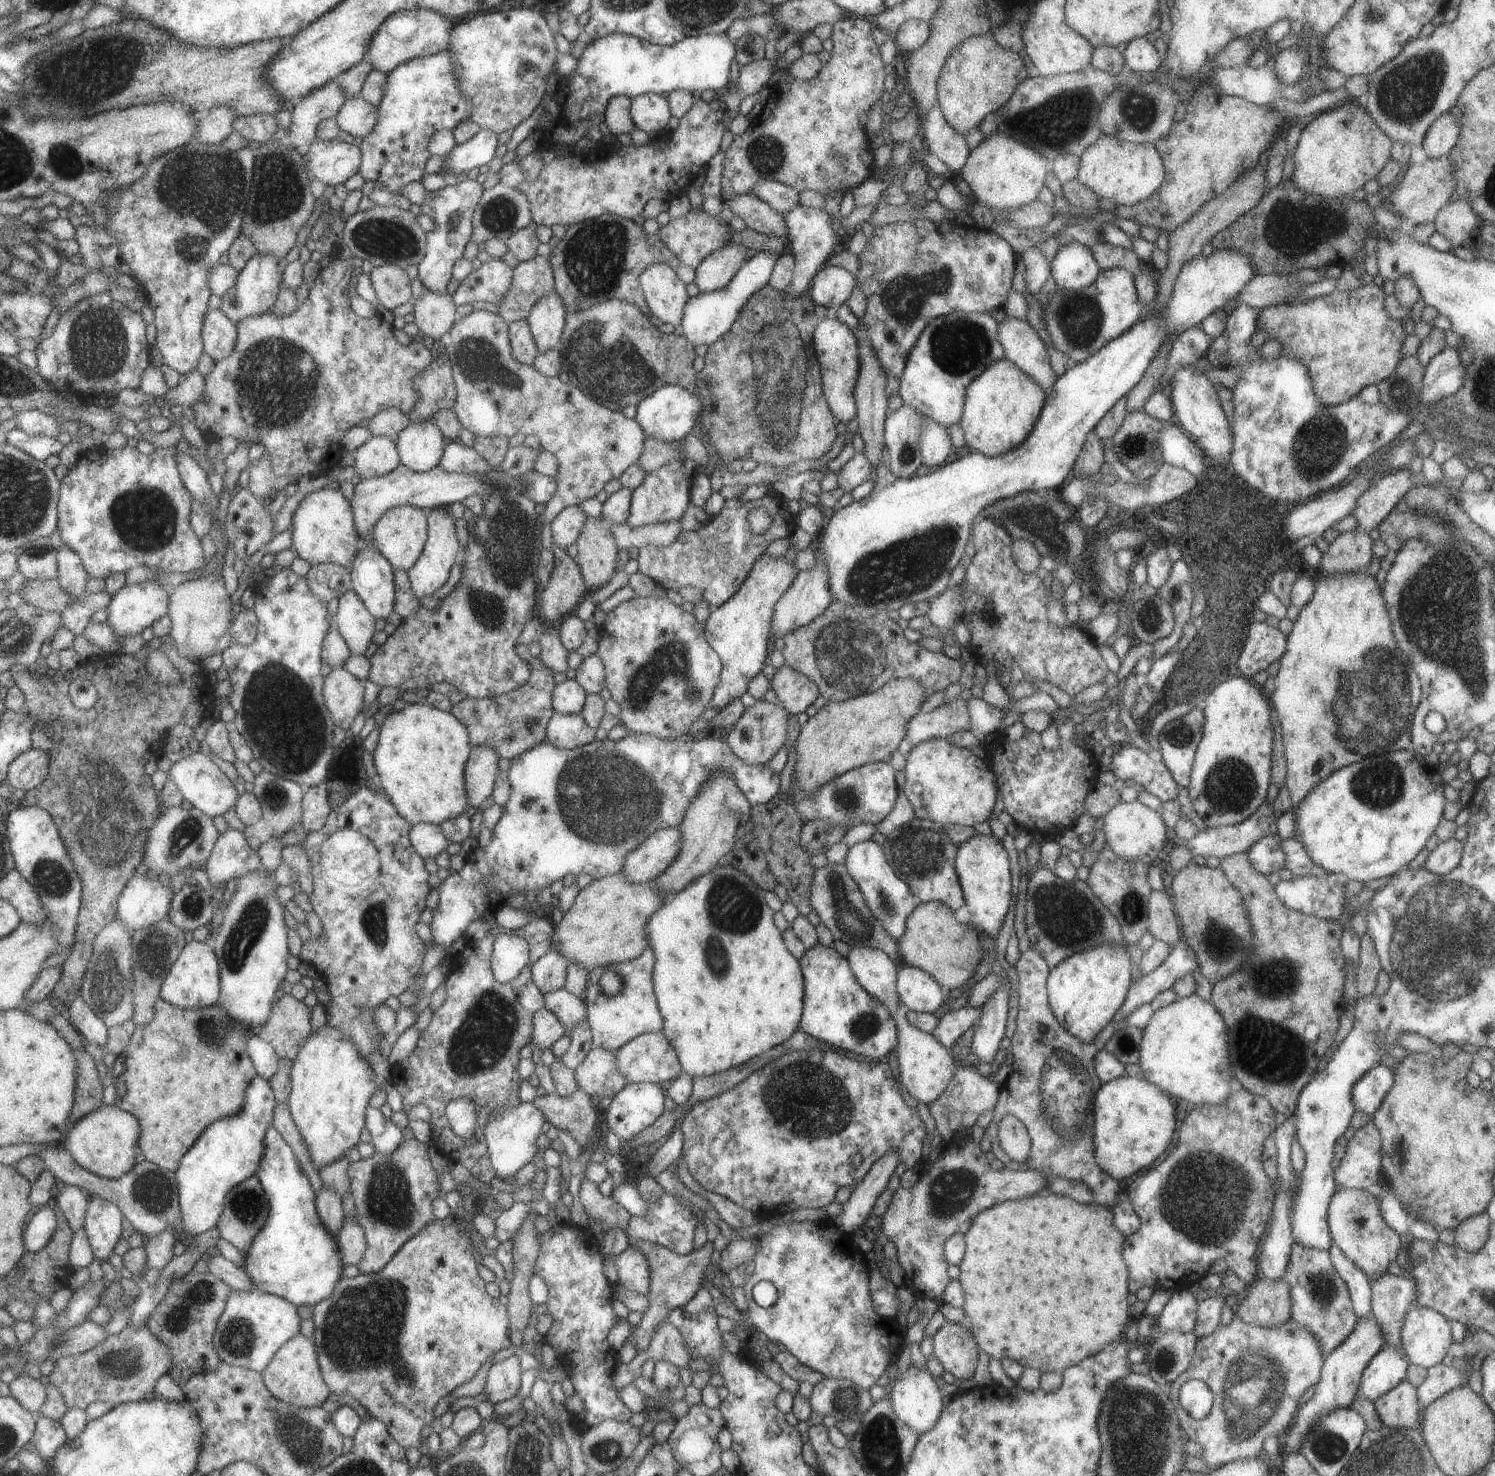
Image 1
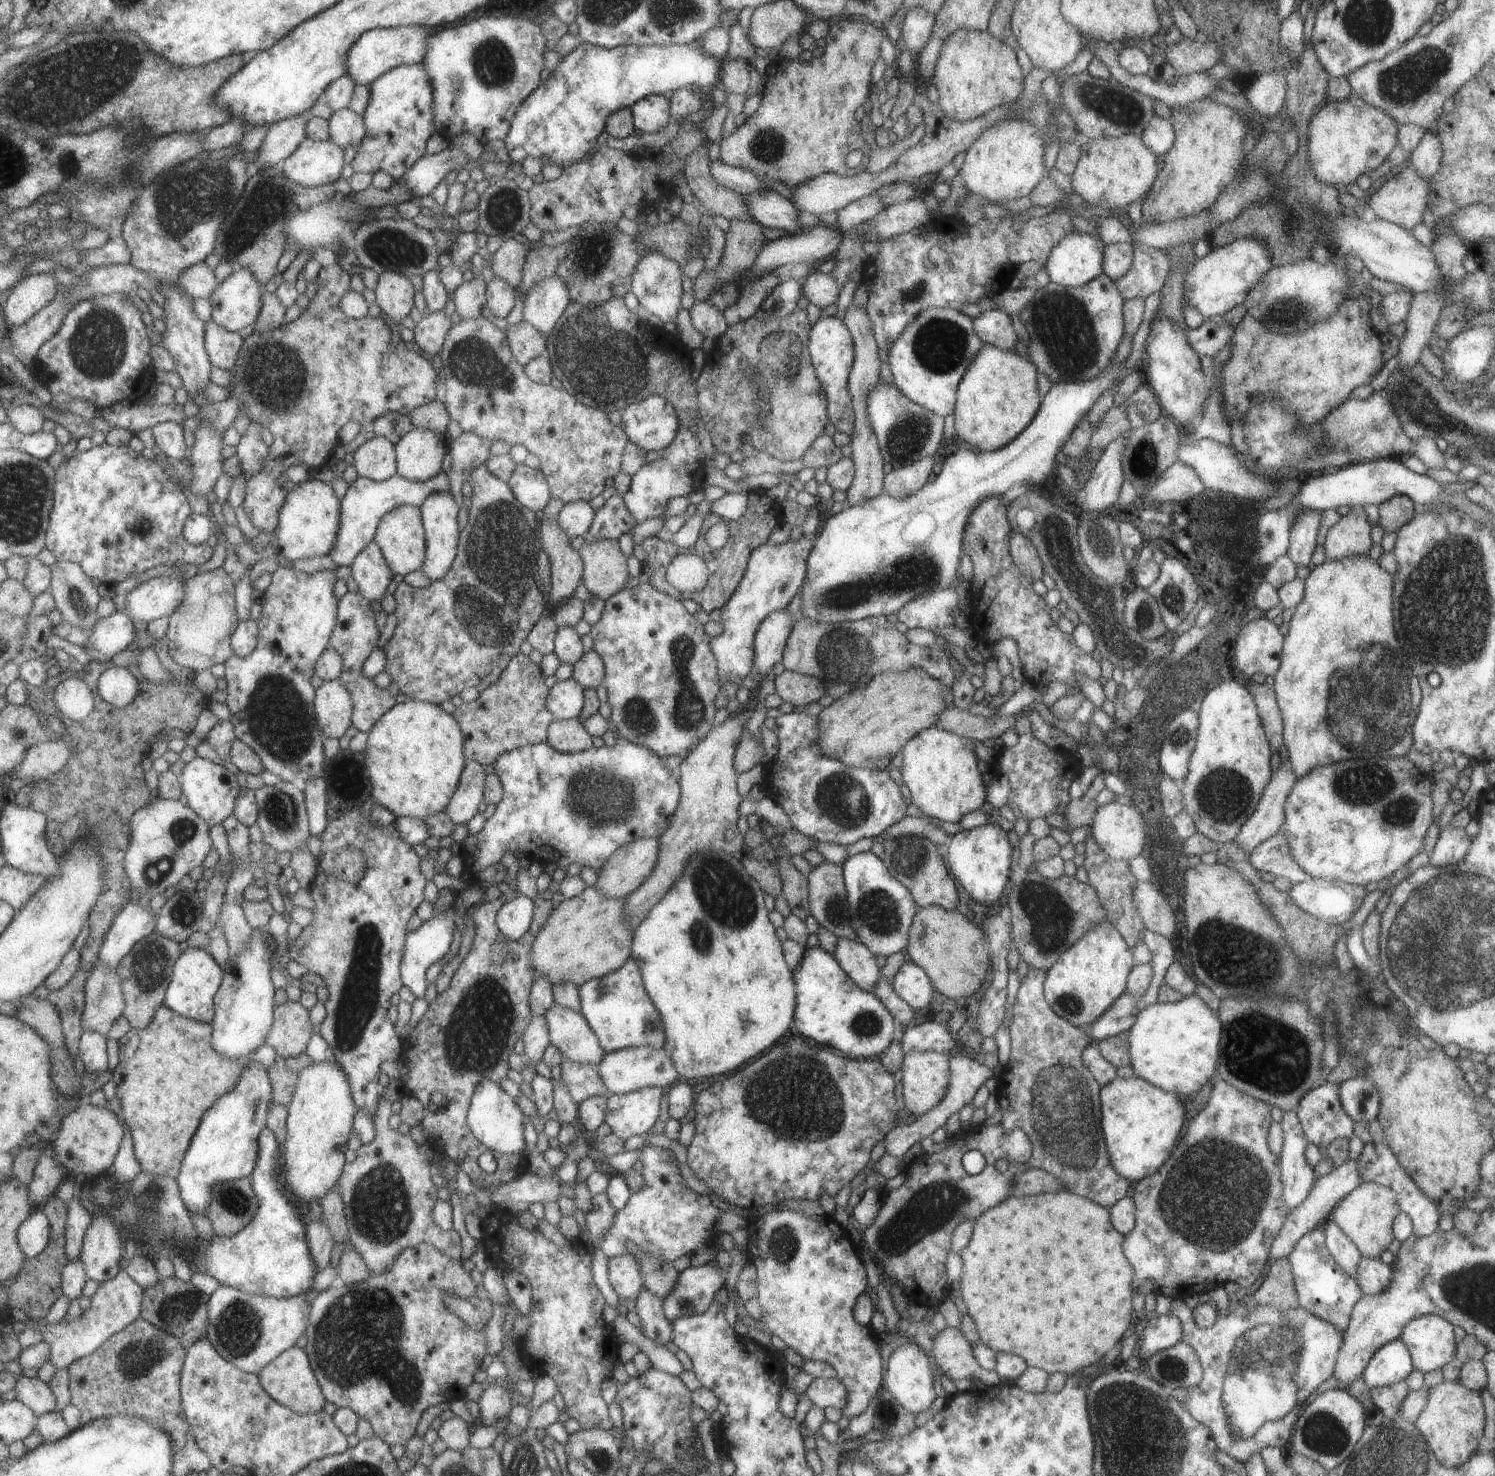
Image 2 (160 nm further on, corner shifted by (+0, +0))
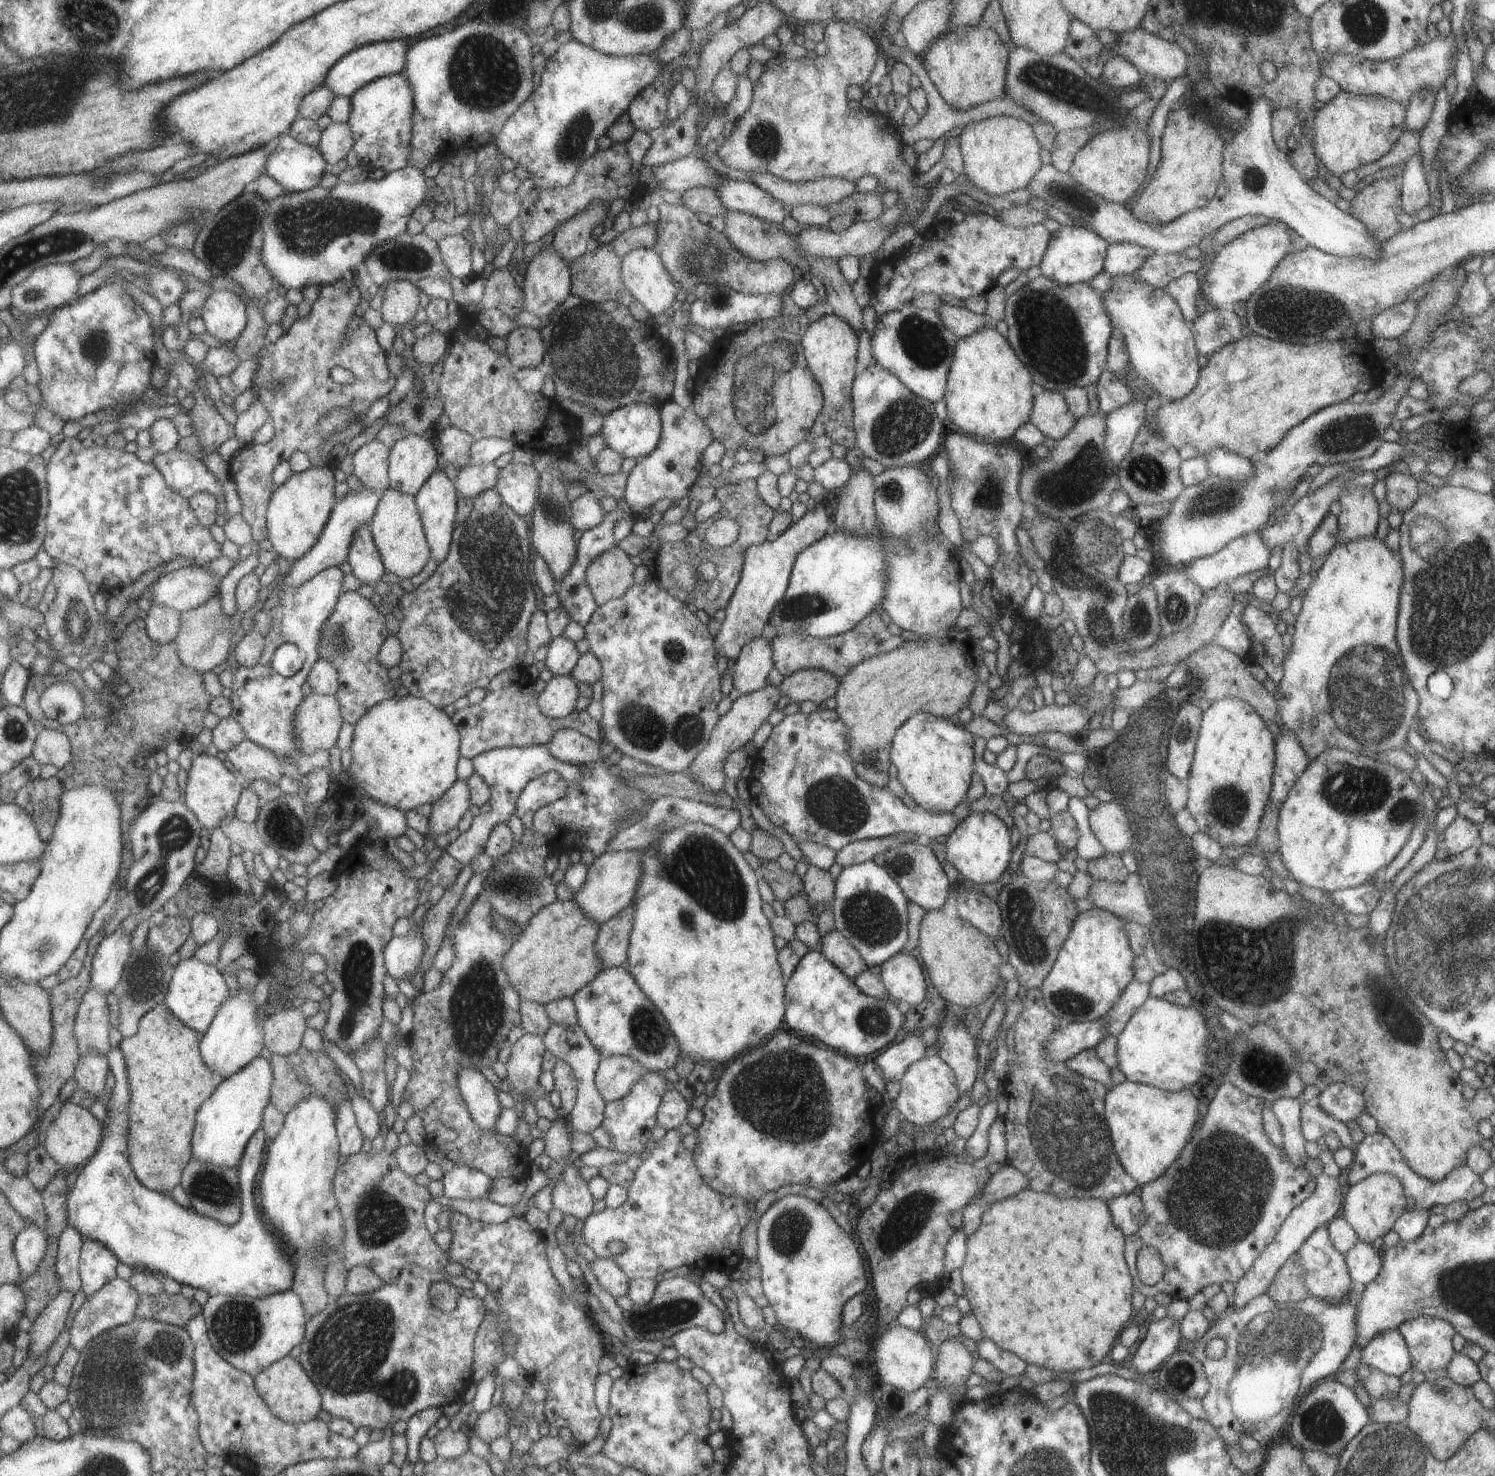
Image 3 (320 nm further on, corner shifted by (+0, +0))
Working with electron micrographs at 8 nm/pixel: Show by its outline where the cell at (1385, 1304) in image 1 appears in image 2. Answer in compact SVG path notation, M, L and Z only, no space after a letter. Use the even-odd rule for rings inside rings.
M1365 1258L1357 1262L1357 1285L1363 1295L1377 1294L1383 1292L1391 1282L1392 1268L1383 1264L1380 1258Z

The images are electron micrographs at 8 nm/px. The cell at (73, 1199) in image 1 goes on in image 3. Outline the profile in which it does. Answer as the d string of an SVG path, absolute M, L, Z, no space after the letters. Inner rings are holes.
M73 1226L67 1227L60 1236L57 1272L63 1291L76 1293L82 1290L80 1258L84 1241L84 1236Z

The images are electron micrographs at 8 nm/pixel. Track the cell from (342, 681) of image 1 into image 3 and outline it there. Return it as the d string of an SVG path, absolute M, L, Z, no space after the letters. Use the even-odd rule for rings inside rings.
M311 692L298 706L293 721L294 737L300 754L313 754L337 746L345 719L335 695Z

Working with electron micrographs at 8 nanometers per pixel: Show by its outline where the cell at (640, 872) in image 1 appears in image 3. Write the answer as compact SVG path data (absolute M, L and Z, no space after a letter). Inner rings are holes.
M634 850L605 851L594 857L586 869L583 884L571 899L577 908L581 908L585 918L600 926L632 902L640 880L639 859L638 851Z

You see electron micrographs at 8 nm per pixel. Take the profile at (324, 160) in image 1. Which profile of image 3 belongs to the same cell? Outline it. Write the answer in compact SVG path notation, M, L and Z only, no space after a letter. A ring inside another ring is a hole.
M287 133L270 152L265 173L275 177L289 192L295 192L315 188L329 170L331 165L318 146L303 144Z

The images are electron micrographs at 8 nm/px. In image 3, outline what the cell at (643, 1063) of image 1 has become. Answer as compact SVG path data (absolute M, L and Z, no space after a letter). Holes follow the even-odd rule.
M621 1055L600 1059L594 1074L598 1095L605 1103L619 1100L647 1071L634 1060Z

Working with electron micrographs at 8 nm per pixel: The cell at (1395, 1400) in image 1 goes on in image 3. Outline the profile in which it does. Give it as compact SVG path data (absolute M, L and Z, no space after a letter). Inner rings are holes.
M1359 1363L1354 1369L1365 1392L1371 1399L1390 1399L1398 1394L1401 1382L1396 1376L1385 1374L1377 1369L1372 1369L1366 1364Z

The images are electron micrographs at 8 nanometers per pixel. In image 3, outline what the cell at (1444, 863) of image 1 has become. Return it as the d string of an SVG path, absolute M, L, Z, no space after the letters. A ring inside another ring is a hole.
M1459 814L1444 828L1440 839L1449 855L1459 854L1478 841L1478 824Z

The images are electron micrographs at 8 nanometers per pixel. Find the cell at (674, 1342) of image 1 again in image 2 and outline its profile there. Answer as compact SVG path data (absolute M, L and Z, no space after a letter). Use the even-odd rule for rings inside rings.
M641 1288L635 1298L634 1312L639 1317L640 1331L655 1345L671 1347L672 1326L663 1316L662 1300Z

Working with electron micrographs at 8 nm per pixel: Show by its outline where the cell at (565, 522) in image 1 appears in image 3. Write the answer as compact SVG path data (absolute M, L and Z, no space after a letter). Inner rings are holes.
M585 491L570 503L572 506L570 523L574 530L585 532L603 520L604 511L591 491Z

